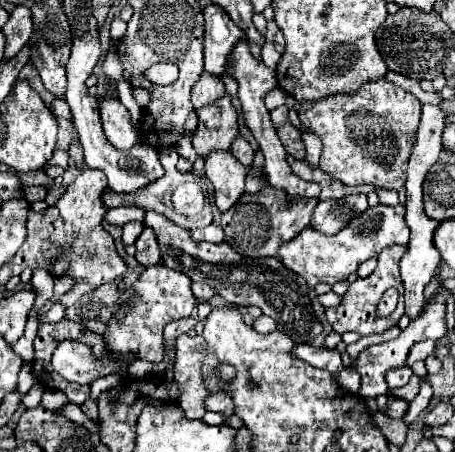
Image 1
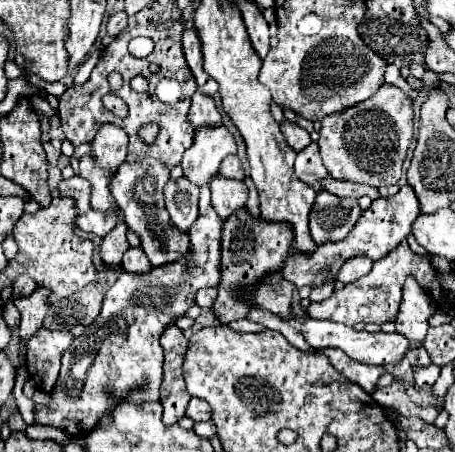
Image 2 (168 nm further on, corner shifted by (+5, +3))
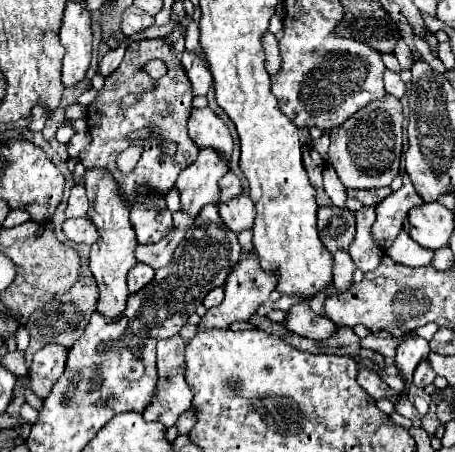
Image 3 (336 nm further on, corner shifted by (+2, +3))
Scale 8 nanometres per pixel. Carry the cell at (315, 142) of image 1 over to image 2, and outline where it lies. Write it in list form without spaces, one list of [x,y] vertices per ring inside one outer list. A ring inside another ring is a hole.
[[[312,142],[306,150],[298,152],[296,156],[296,176],[306,182],[308,186],[320,190],[320,180],[328,176],[322,160],[320,160],[320,154],[318,154],[318,144]]]

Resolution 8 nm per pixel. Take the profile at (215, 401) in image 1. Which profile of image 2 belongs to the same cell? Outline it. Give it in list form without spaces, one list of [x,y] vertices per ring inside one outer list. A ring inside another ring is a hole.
[[[192,398],[188,408],[186,408],[186,416],[190,416],[194,422],[202,422],[202,420],[210,420],[212,412],[210,412],[210,404],[206,404],[206,400],[198,400]]]

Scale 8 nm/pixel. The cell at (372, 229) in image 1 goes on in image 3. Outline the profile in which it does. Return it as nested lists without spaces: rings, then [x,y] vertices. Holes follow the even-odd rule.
[[[405,176],[403,186],[391,196],[387,196],[381,204],[377,204],[377,220],[373,224],[373,236],[377,246],[381,246],[383,250],[389,248],[389,244],[401,232],[407,212],[419,204],[423,204],[423,200],[415,192],[411,180]]]

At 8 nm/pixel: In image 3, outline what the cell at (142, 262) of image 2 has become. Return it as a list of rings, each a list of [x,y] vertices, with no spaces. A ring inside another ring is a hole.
[[[135,264],[135,268],[129,272],[129,276],[127,276],[127,284],[129,284],[129,294],[133,294],[133,292],[139,292],[145,284],[149,284],[151,280],[153,280],[153,276],[155,276],[155,270],[153,268],[149,268],[147,264]]]

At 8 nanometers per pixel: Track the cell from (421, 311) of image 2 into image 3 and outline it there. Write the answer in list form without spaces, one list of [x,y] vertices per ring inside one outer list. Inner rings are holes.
[[[403,338],[403,344],[397,348],[397,356],[395,356],[395,366],[397,372],[405,384],[403,394],[409,392],[411,382],[413,382],[413,372],[417,368],[417,364],[429,354],[429,342],[423,338]]]

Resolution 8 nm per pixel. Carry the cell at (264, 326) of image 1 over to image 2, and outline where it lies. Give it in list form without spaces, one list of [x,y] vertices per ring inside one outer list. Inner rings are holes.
[[[238,320],[238,322],[232,322],[230,328],[240,330],[240,332],[262,332],[262,330],[264,330],[264,326],[254,324],[254,322],[250,322],[250,320]]]

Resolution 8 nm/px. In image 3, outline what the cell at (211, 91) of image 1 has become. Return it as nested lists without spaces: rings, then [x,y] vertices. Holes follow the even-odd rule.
[[[199,108],[191,112],[189,138],[199,148],[211,148],[221,156],[231,156],[233,140],[229,128],[211,108]]]

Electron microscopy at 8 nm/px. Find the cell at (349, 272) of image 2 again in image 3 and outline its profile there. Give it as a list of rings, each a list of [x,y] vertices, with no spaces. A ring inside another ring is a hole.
[[[363,206],[361,210],[355,212],[357,218],[357,236],[349,248],[349,256],[355,262],[355,266],[363,272],[371,272],[379,266],[379,262],[383,260],[385,252],[381,248],[377,248],[373,234],[371,234],[371,226],[375,222],[375,208],[373,206]]]

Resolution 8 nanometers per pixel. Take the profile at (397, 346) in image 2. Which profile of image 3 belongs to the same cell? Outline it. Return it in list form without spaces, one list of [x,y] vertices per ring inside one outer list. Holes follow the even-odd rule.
[[[307,302],[293,304],[287,312],[287,318],[281,324],[293,334],[313,340],[325,340],[335,334],[335,324],[329,318],[315,314]]]

